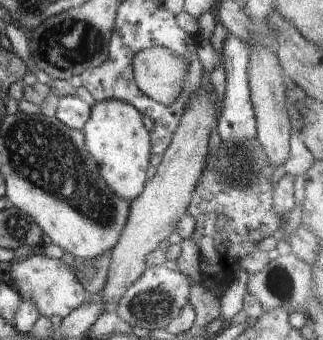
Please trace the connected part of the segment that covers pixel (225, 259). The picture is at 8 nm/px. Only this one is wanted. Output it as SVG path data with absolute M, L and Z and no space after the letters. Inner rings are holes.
M253 138L251 142L235 144L221 142L215 154L207 156L203 174L195 186L186 214L193 216L196 221L196 228L190 239L199 248L200 276L198 277L201 277L201 285L217 298L222 295L223 290L239 272L238 259L257 250L257 244L265 236L280 236L282 217L273 210L273 191L276 186L273 186L271 178L275 170L277 167L271 166L271 162L267 160L256 138Z

